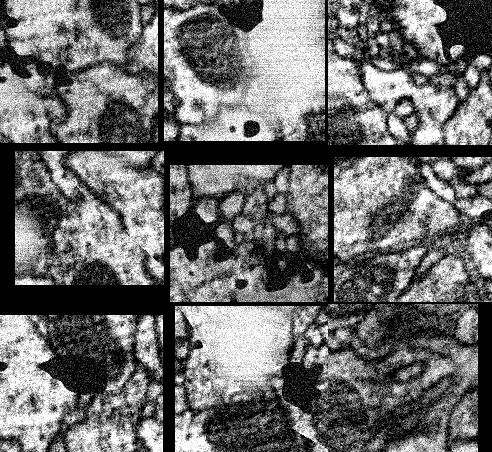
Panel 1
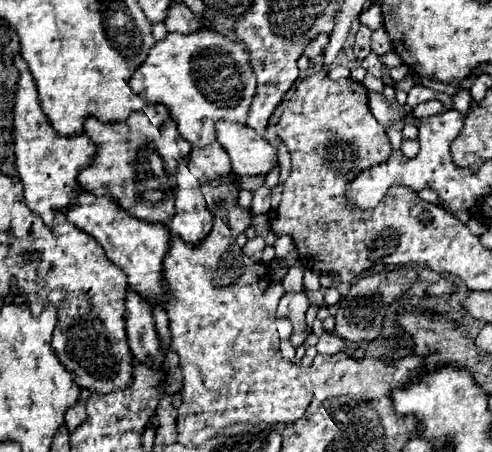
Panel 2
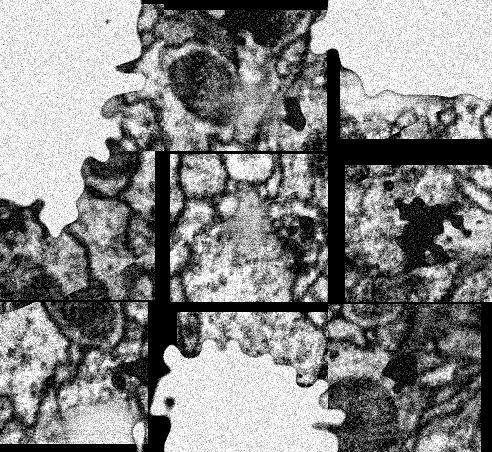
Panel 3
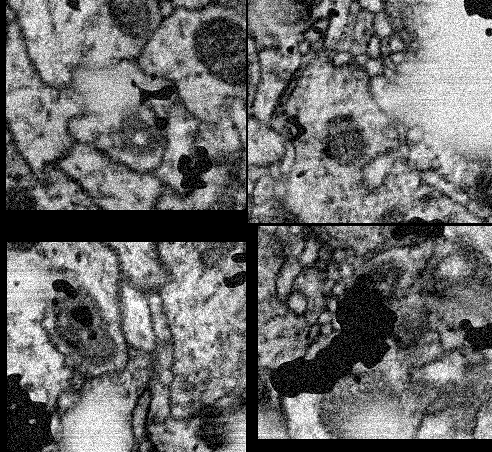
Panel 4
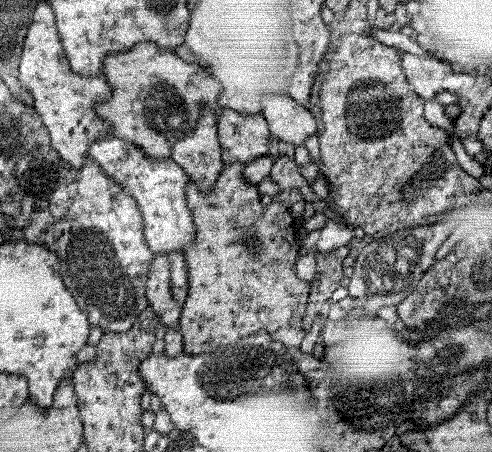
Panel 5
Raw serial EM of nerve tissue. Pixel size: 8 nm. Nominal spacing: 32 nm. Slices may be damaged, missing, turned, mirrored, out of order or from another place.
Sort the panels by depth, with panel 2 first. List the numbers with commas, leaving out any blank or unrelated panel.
2, 4, 3, 1, 5

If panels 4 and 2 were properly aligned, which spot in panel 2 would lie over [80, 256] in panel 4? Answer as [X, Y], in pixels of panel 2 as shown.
[90, 277]

